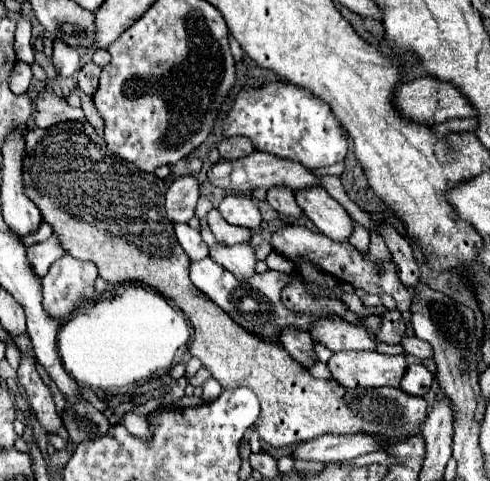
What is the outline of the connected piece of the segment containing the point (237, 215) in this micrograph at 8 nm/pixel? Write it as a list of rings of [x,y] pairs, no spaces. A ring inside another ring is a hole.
[[[229,195],[219,203],[217,209],[221,217],[231,225],[239,225],[247,229],[257,229],[261,225],[261,213],[257,205],[253,203],[253,199],[245,195]]]

